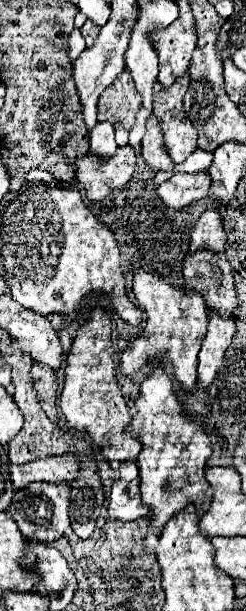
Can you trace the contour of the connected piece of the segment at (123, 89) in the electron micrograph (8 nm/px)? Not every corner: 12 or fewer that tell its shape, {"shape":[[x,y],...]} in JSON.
{"shape":[[123,70],[99,98],[99,122],[131,130],[139,90]]}

